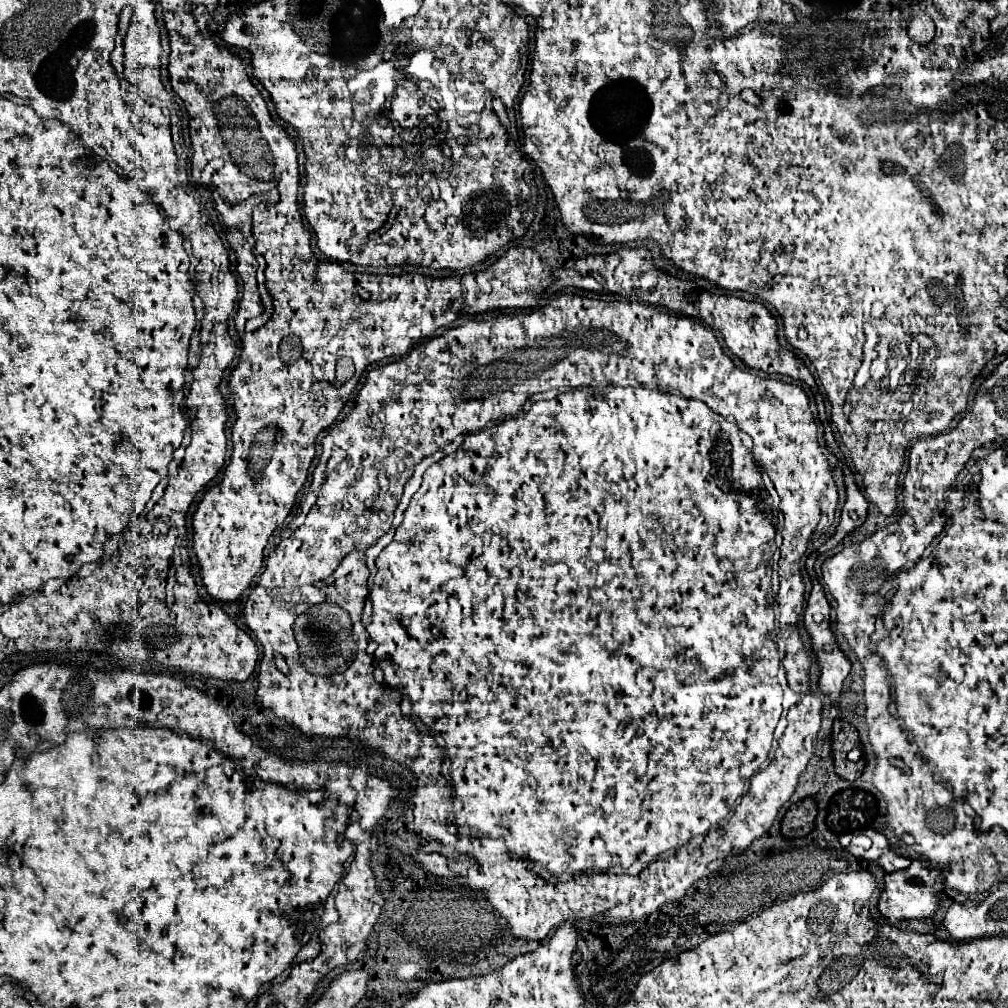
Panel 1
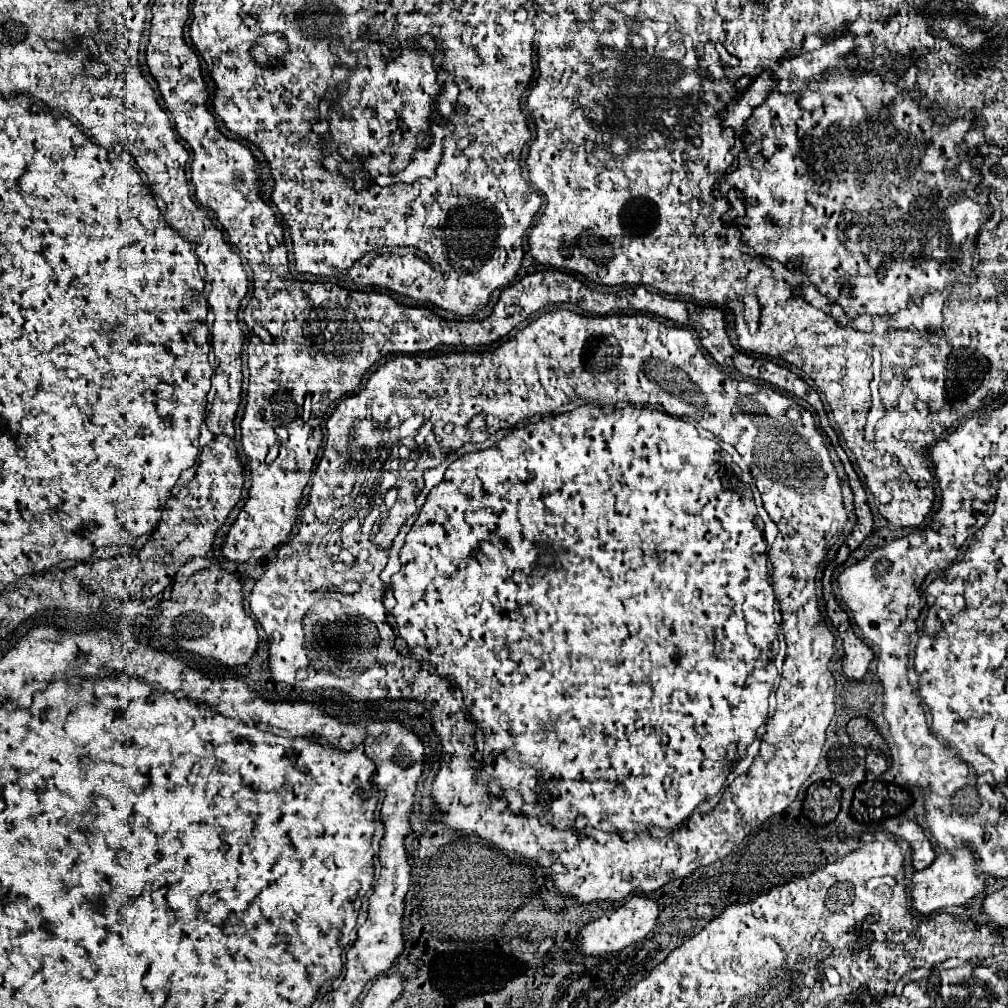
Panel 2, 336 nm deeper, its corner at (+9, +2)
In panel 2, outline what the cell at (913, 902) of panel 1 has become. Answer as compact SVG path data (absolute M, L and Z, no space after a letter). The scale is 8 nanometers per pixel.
M963 847L958 853L940 853L932 863L932 867L926 867L914 873L914 879L912 879L914 909L922 915L934 915L938 911L942 913L946 909L966 905L970 899L980 895L986 887L976 867L978 867L978 859L968 847Z

